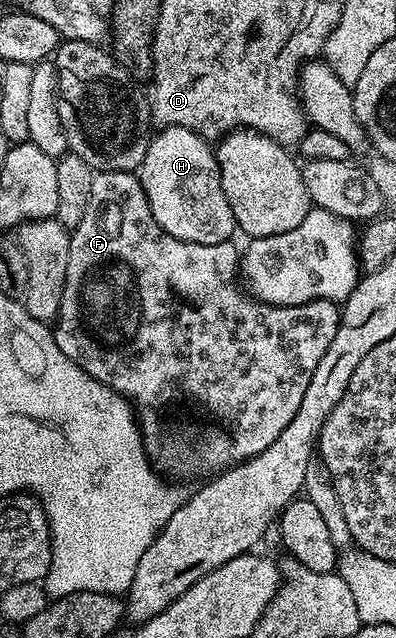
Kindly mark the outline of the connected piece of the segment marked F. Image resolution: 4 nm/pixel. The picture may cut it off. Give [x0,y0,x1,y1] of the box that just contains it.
[52,170,340,474]

